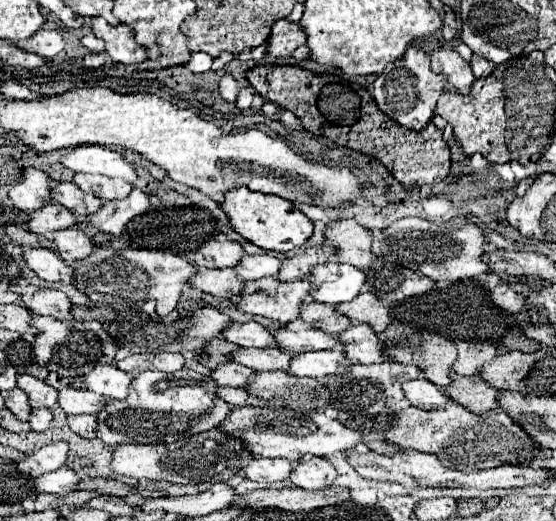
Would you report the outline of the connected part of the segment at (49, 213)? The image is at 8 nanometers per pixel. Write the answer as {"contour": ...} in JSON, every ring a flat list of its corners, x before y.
{"contour":[[46,203,44,207,40,207,28,217,26,229,36,235,48,235,58,229,74,227,74,221,76,221,74,215,68,209,62,209,62,205]]}

